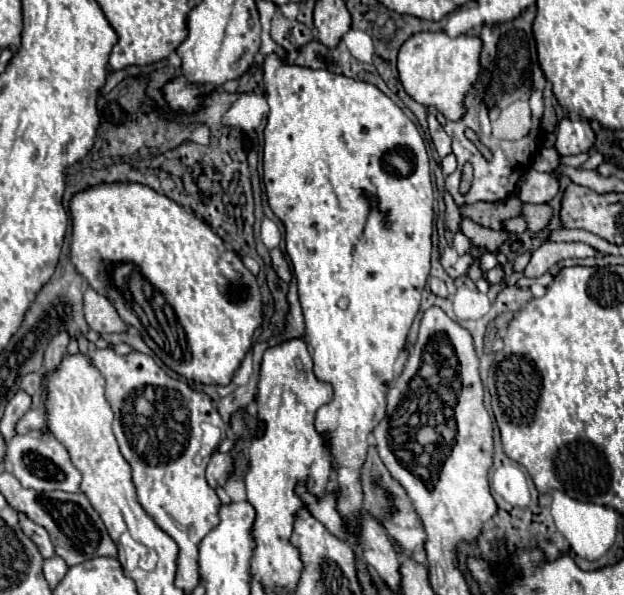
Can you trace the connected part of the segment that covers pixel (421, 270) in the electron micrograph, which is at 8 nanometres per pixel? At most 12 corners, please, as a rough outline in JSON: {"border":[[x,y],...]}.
{"border":[[263,61],[263,183],[333,401],[337,507],[431,271],[415,123]]}

